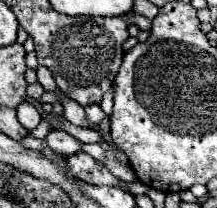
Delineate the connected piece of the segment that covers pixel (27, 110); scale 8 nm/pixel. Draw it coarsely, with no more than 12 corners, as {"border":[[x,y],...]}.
{"border":[[21,102],[17,118],[27,130],[41,122],[35,104]]}

